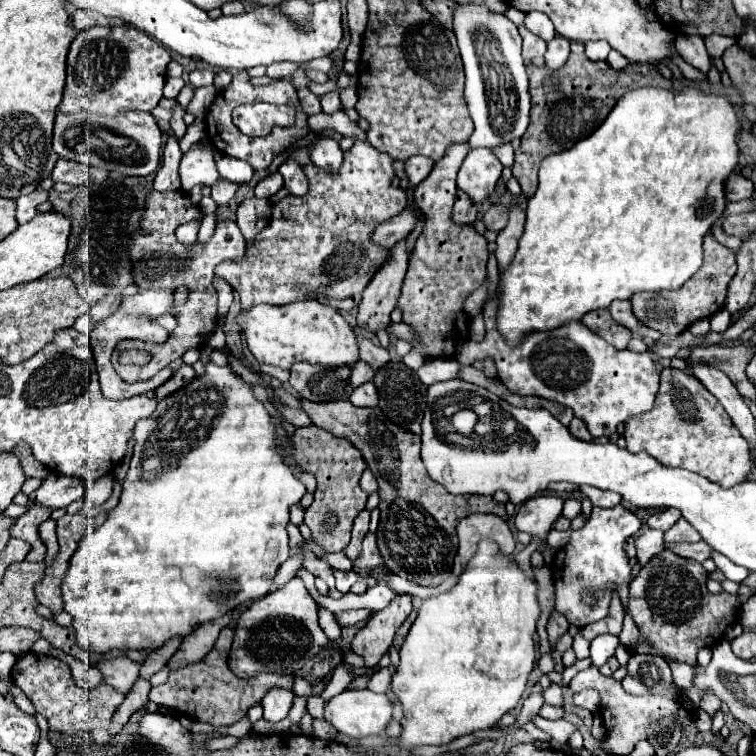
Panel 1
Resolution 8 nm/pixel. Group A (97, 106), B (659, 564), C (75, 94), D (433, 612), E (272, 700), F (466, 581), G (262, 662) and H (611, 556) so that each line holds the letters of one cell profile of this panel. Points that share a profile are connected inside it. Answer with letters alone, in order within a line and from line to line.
A C
B
D F
E
G
H

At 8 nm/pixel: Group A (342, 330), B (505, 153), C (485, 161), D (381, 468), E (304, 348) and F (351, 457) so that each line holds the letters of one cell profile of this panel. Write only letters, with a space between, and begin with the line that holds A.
A E
B
C
D
F

